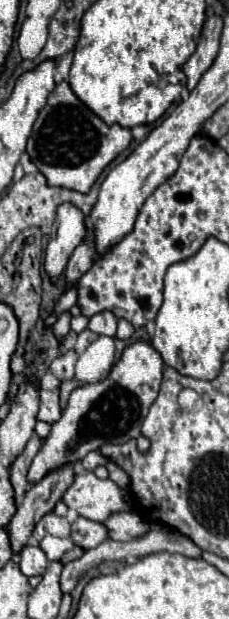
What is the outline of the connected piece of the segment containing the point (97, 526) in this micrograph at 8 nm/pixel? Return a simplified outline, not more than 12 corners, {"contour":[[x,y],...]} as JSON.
{"contour":[[78,518],[72,540],[88,550],[108,538],[104,524]]}

